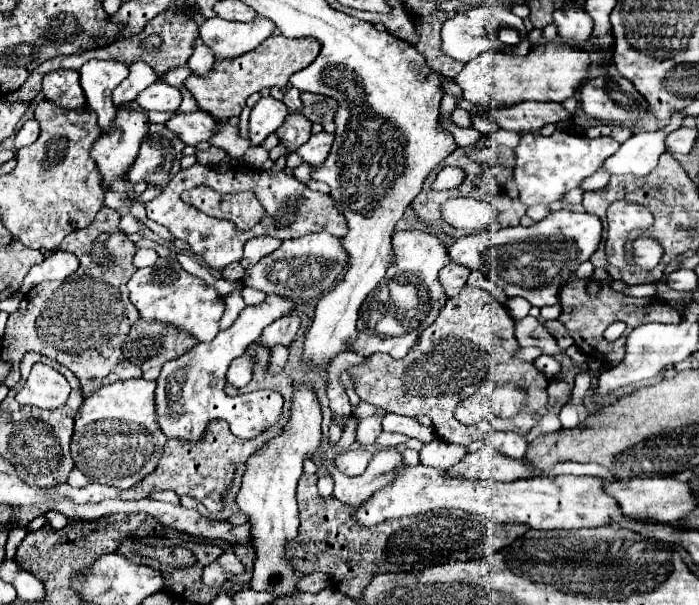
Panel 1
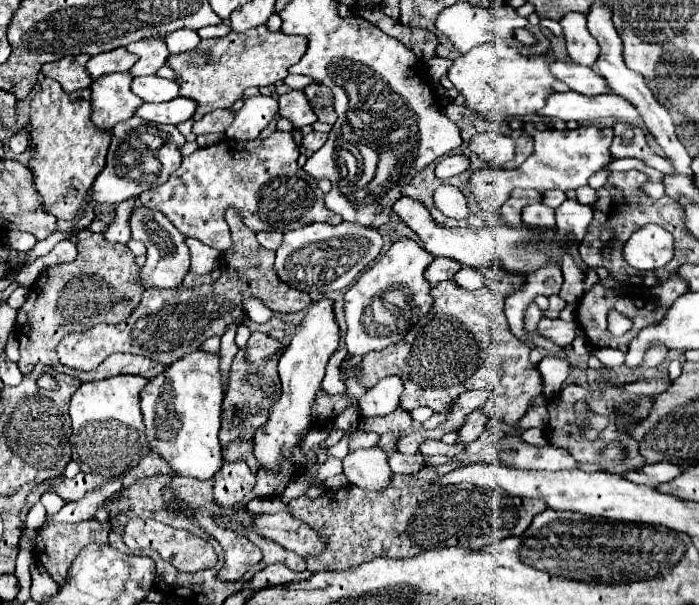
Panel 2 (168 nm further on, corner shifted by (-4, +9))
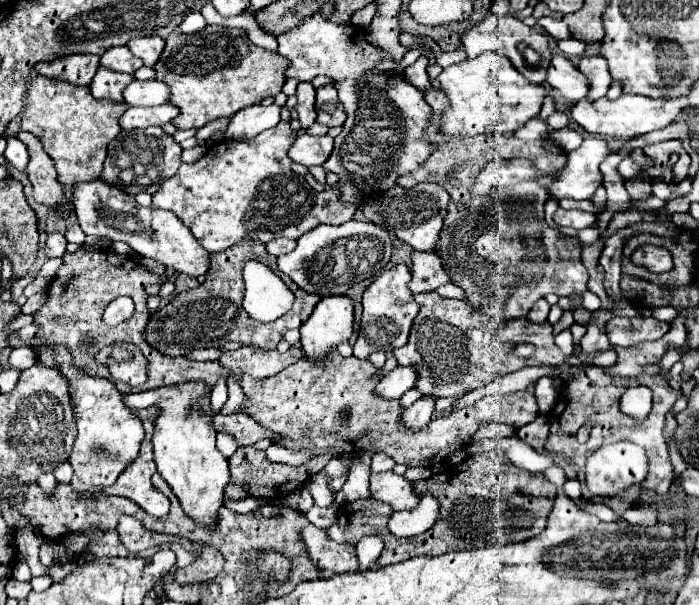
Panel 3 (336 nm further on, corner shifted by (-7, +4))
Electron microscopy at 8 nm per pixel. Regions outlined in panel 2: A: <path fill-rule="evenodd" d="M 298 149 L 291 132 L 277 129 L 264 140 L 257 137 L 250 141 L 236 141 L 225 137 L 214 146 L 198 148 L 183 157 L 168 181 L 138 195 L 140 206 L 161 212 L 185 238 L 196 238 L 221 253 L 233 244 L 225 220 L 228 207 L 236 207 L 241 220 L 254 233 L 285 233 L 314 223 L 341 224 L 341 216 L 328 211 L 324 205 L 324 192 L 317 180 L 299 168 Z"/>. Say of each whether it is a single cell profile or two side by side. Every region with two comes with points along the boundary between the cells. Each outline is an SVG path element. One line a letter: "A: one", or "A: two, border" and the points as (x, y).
A: one

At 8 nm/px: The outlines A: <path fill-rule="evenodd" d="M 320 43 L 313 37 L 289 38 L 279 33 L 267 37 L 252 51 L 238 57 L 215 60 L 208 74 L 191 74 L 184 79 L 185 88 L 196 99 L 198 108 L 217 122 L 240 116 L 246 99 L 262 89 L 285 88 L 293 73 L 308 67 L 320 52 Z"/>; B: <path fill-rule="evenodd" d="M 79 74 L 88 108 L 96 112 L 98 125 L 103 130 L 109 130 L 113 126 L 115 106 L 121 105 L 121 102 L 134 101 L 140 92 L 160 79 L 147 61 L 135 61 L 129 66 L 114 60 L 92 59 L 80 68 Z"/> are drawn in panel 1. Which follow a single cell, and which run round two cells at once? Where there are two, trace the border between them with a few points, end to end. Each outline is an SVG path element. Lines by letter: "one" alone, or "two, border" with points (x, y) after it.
A: one
B: two, border (129, 66), (128, 74), (111, 92), (112, 101), (115, 105)

